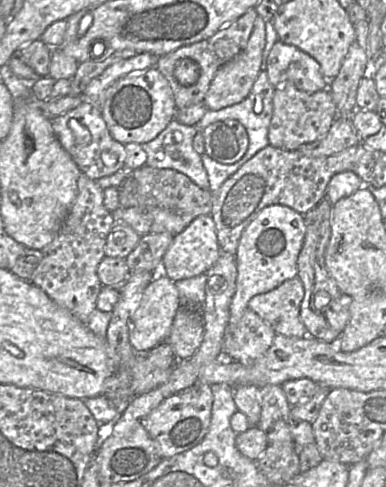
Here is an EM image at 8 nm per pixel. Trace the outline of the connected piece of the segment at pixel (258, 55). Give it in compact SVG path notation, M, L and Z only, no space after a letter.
M257 16L244 50L235 58L221 66L216 72L202 102L208 110L221 110L222 108L237 104L250 94L252 86L261 70L262 55L266 43L265 22L265 19Z

